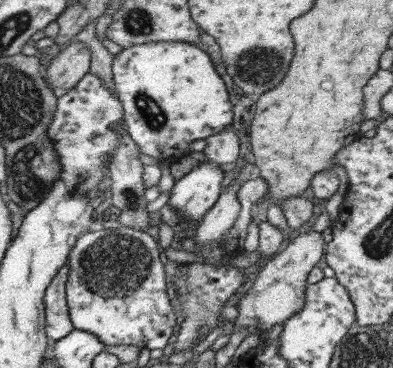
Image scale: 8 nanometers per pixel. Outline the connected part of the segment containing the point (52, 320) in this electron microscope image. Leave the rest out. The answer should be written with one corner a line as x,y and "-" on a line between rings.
68,258
43,293
44,331
46,337
54,342
63,338
71,329
68,308
64,297
64,288
68,271

